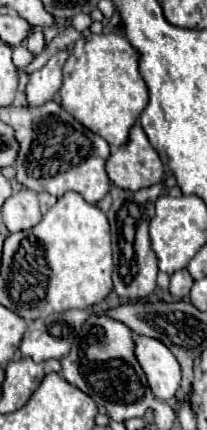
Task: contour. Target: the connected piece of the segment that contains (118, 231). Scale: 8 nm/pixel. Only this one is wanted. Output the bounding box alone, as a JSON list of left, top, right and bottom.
[108,184,162,300]

